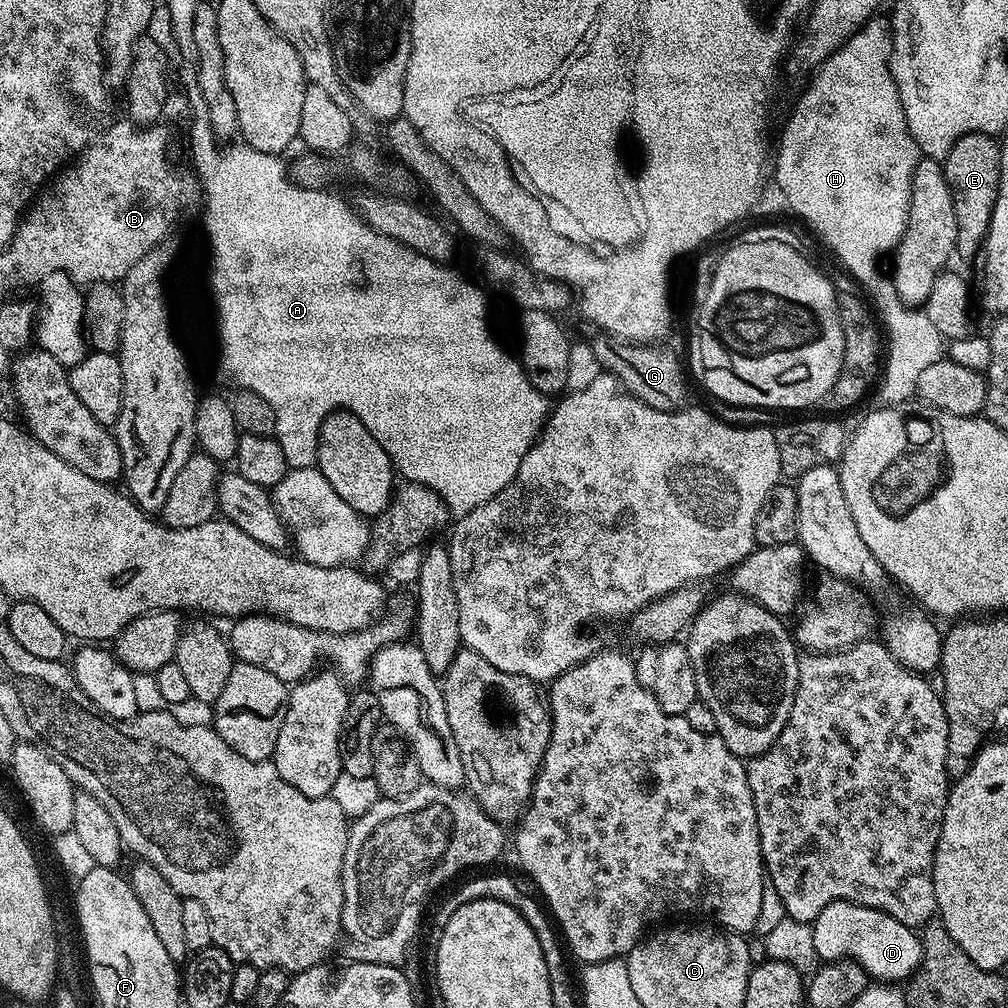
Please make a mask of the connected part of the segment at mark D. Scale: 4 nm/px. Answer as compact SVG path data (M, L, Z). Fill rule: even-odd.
M832 900L822 914L811 923L814 950L817 954L840 952L836 954L856 954L868 952L866 967L869 977L880 982L907 981L920 965L924 953L921 937L913 929L898 922L890 914L855 904L849 900Z

